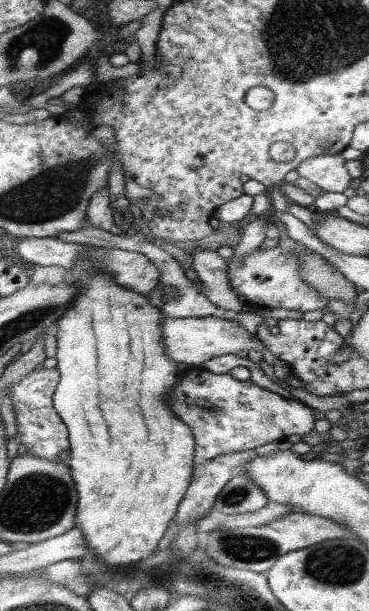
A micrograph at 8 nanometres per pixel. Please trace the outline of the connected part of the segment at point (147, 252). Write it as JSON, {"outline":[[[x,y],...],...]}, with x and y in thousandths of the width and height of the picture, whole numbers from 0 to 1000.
{"outline":[[[238,365],[238,368],[228,368],[228,372],[211,375],[211,378],[168,381],[168,385],[152,385],[149,390],[163,394],[176,394],[179,398],[217,398],[222,401],[271,406],[320,406],[341,411],[371,411],[393,417],[434,442],[436,452],[431,453],[428,468],[417,471],[401,484],[390,486],[442,512],[442,519],[466,519],[472,522],[585,519],[591,522],[634,524],[650,527],[678,545],[683,553],[696,553],[696,535],[721,525],[721,519],[732,519],[726,516],[710,517],[694,511],[640,512],[637,509],[618,509],[612,504],[596,502],[591,498],[575,496],[569,491],[558,489],[553,481],[528,470],[526,463],[515,460],[509,453],[504,453],[491,432],[482,430],[469,419],[455,416],[455,412],[434,408],[434,399],[396,393],[393,380],[374,378],[363,386],[341,386],[341,381],[304,383]]]}

